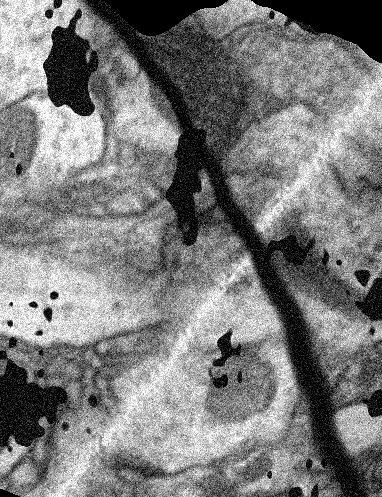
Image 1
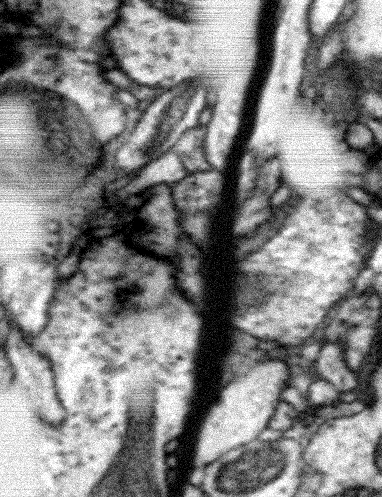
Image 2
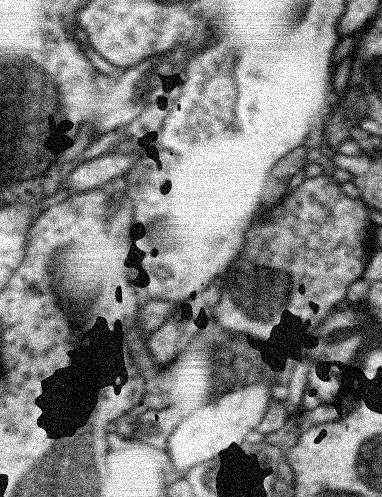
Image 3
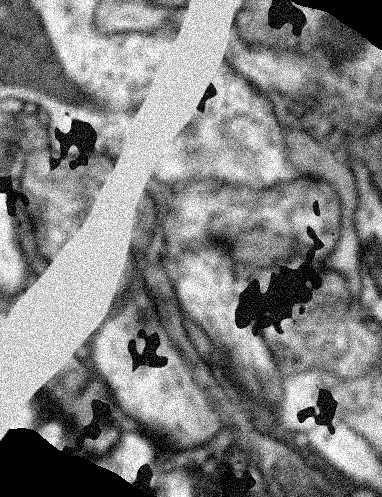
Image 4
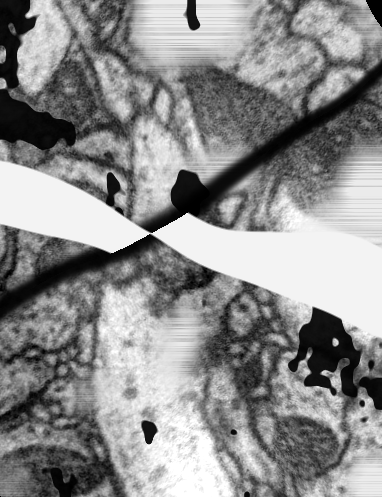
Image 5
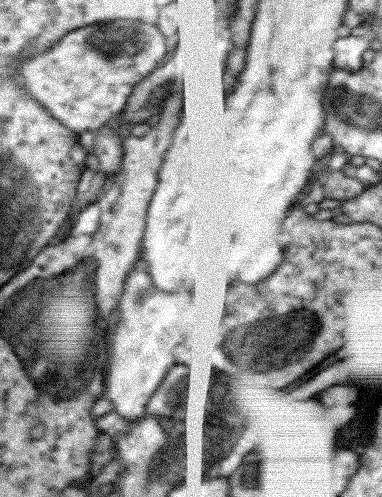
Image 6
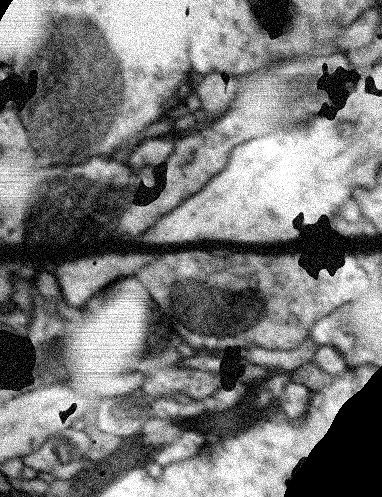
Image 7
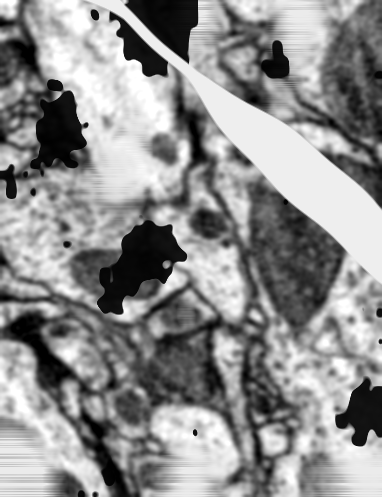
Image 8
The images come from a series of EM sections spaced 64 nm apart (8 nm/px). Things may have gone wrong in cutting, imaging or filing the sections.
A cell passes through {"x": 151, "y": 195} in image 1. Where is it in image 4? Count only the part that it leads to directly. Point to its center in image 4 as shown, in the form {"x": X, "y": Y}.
{"x": 326, "y": 288}

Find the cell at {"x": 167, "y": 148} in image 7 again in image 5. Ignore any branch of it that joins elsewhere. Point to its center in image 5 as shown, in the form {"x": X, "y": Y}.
{"x": 226, "y": 213}

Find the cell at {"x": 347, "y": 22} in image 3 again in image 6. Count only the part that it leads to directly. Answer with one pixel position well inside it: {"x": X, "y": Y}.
{"x": 348, "y": 51}

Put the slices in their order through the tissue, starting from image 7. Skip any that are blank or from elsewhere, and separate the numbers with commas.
7, 6, 8, 5, 1, 3, 2, 4

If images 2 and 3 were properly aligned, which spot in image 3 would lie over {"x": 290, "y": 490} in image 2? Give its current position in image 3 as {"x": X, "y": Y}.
{"x": 273, "y": 489}

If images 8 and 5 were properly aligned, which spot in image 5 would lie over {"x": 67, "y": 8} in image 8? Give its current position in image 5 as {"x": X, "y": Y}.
{"x": 166, "y": 474}

